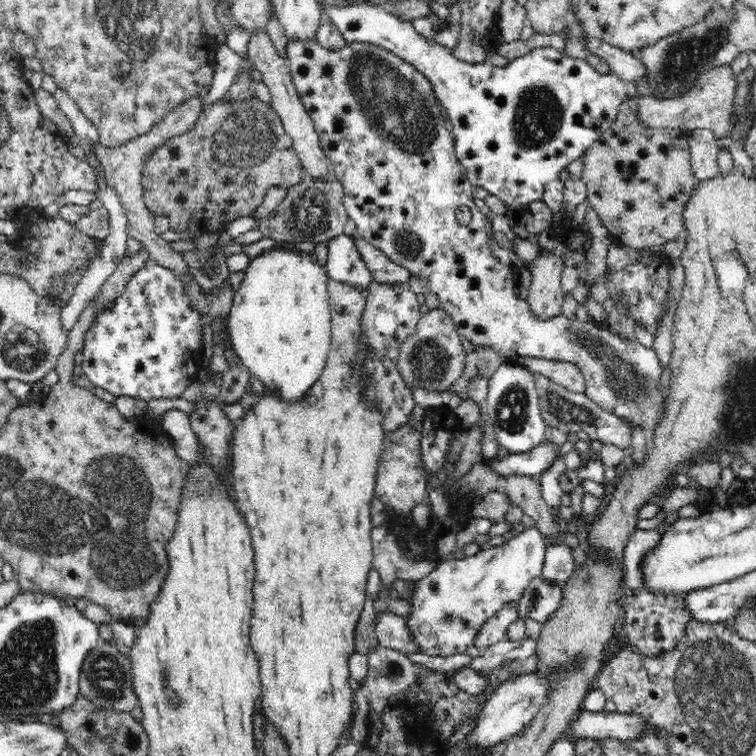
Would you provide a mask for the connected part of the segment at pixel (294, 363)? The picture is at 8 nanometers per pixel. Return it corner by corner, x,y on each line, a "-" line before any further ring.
266,250
250,260
228,316
232,351
282,401
300,400
322,374
332,346
329,277
314,252

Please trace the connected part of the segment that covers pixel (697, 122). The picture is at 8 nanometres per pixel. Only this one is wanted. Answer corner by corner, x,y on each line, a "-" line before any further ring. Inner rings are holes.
728,65
708,70
696,78
696,82
690,86
688,92
672,98
654,98
637,94
629,102
635,106
635,118
640,123
652,128
680,129
687,132
692,130
711,131
716,138
726,138
730,134
730,116
733,112
737,82
735,75

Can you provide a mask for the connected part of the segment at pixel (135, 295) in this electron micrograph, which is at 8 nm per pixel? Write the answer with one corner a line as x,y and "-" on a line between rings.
148,259
112,306
97,312
85,332
83,375
117,397
138,396
146,401
180,397
201,368
204,332
201,314
190,307
184,288
172,270

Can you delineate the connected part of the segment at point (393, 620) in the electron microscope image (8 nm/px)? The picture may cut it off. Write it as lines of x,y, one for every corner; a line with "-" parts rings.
390,610
377,614
375,633
380,647
391,648
402,653
419,652
405,618

